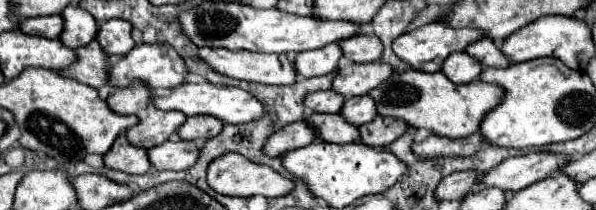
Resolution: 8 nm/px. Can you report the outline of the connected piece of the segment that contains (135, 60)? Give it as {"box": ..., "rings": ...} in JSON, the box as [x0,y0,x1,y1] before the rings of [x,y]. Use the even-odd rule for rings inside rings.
{"box":[109,43,189,89],"rings":[[[139,43],[111,67],[109,75],[111,75],[109,83],[117,85],[117,87],[127,87],[129,83],[139,79],[139,81],[147,83],[151,89],[173,89],[175,85],[185,83],[189,71],[187,71],[183,57],[179,57],[175,53],[175,49],[171,49],[171,45],[143,45],[143,43]]]}

